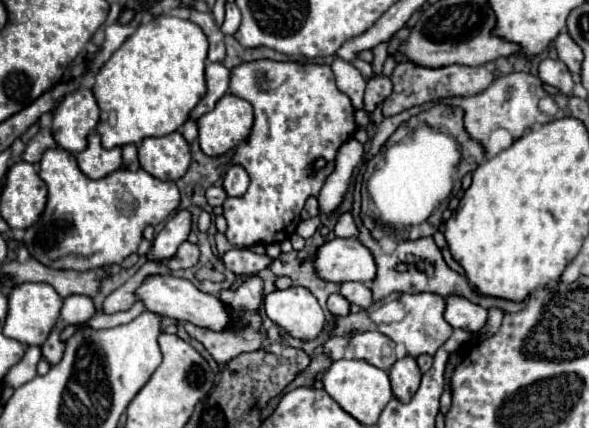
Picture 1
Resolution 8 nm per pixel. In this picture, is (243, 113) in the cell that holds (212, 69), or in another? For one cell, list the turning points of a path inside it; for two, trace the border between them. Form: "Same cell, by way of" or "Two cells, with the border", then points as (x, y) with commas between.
Two cells, with the border (196, 121), (203, 114), (213, 110), (215, 104), (229, 92)

